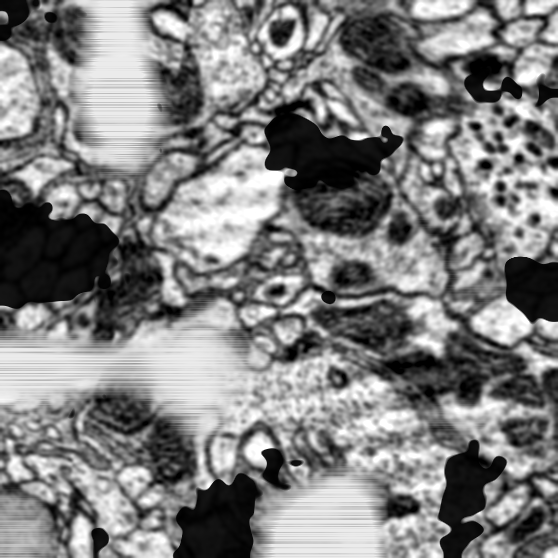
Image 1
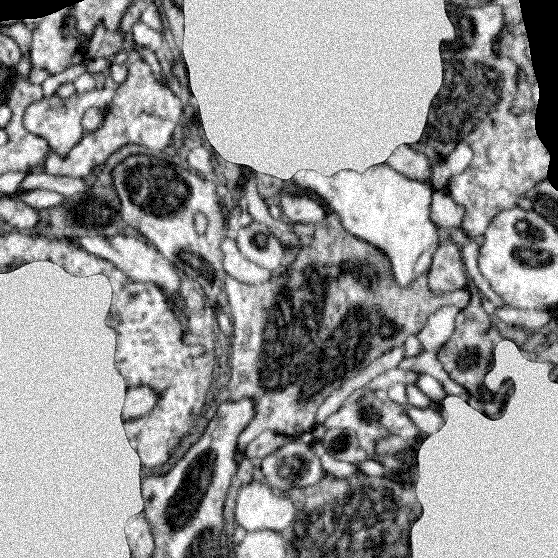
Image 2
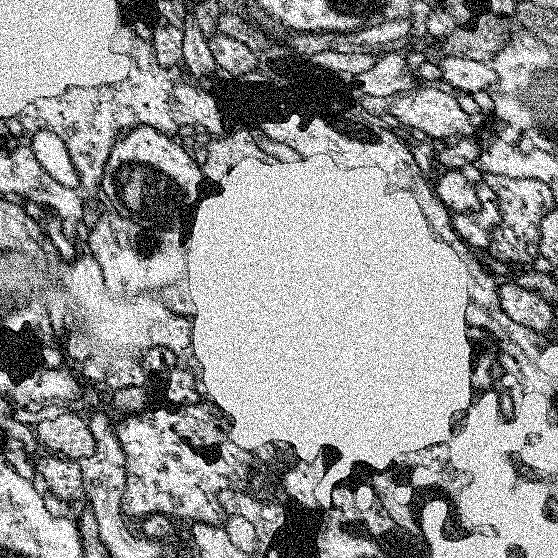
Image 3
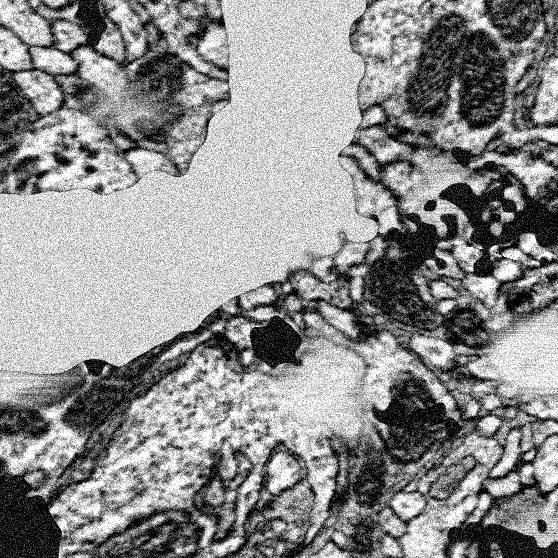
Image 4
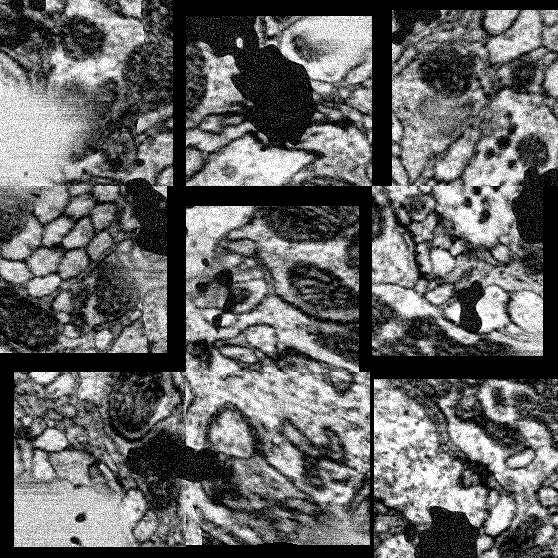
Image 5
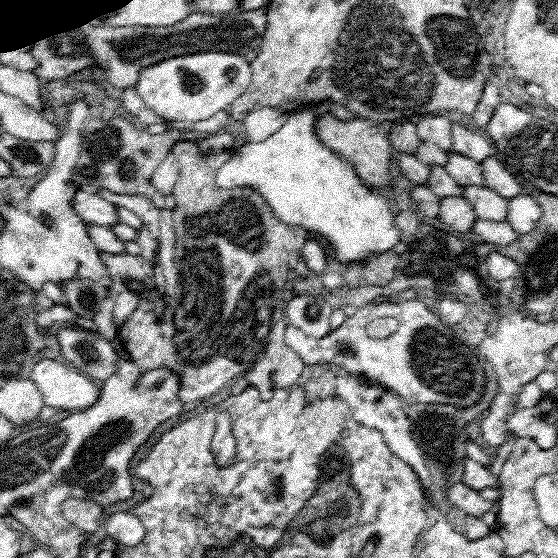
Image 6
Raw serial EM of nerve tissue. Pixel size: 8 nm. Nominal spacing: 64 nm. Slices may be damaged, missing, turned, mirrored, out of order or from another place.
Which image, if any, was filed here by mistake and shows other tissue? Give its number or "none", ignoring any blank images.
3

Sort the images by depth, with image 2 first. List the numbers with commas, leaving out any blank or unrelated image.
2, 6, 5, 1, 4

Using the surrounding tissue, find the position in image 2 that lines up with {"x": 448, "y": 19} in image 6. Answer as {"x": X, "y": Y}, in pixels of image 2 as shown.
{"x": 469, "y": 24}

